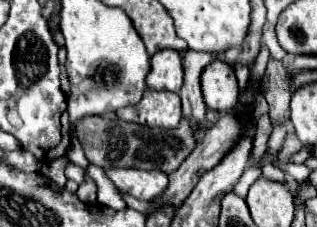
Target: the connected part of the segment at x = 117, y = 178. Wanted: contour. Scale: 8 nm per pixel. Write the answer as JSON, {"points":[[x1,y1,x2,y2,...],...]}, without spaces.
{"points":[[110,168,106,176,122,194,132,194,140,200,156,200,168,188,168,176,162,170]]}

